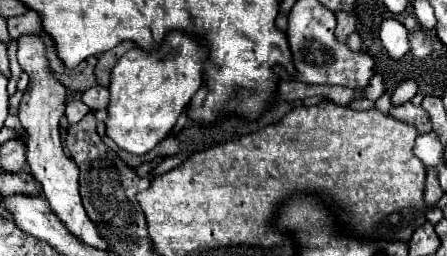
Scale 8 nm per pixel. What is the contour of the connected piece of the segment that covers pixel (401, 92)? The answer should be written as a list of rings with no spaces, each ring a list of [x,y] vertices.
[[[412,80],[402,82],[402,84],[394,90],[394,94],[392,94],[392,104],[400,106],[400,104],[404,104],[404,102],[412,100],[412,98],[416,96],[416,92],[418,92],[418,84],[414,84]]]

